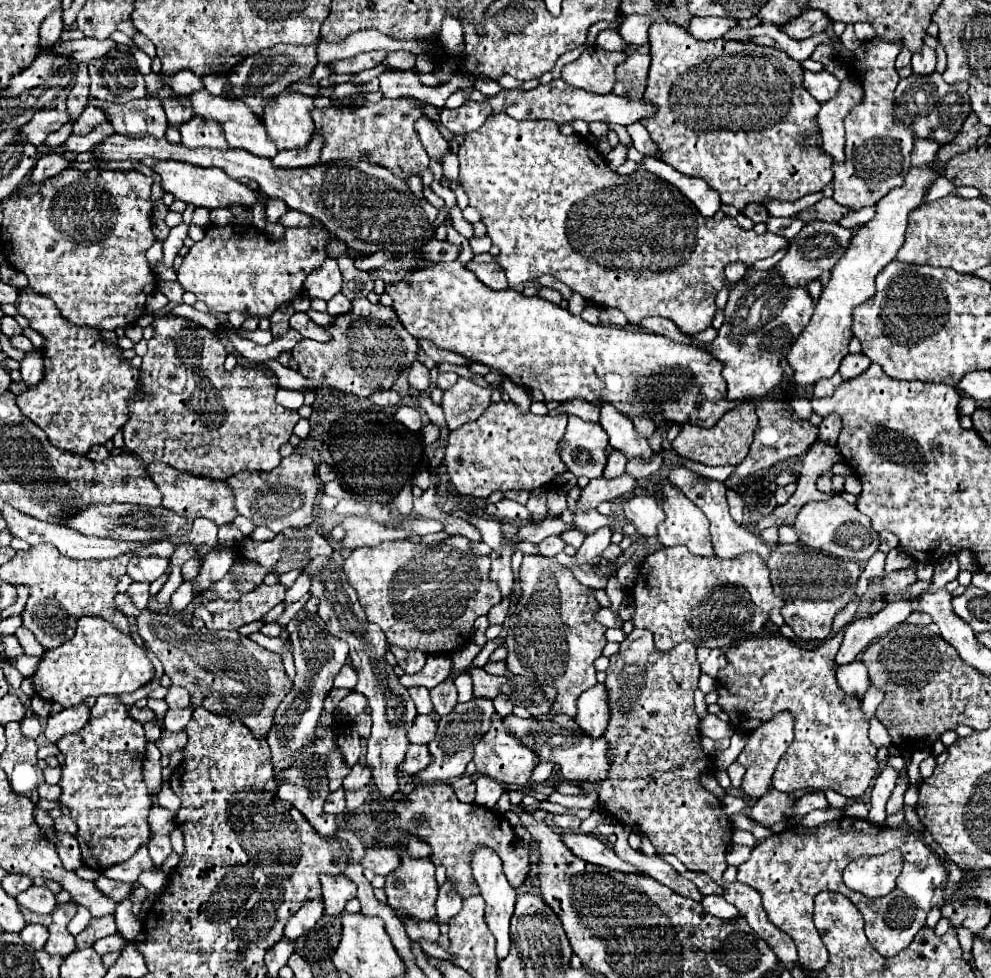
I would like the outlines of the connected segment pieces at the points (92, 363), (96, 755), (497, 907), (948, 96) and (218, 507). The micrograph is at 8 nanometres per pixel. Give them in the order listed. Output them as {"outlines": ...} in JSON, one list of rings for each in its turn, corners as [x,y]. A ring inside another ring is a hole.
{"outlines":[[[[30,287],[18,291],[18,295],[20,295],[16,301],[18,313],[30,321],[30,327],[44,337],[45,343],[42,348],[44,377],[38,385],[30,385],[22,395],[16,395],[16,403],[20,411],[46,433],[48,441],[54,447],[76,455],[86,455],[90,447],[104,445],[124,427],[124,423],[128,421],[128,401],[142,399],[140,369],[132,367],[130,359],[122,357],[122,347],[118,347],[116,343],[104,341],[98,329],[78,327],[68,323],[48,297],[42,297],[38,291]]],[[[100,695],[96,705],[92,707],[92,715],[88,723],[72,735],[64,735],[56,741],[60,753],[64,755],[62,765],[62,795],[60,805],[70,809],[70,817],[76,821],[76,841],[80,843],[82,863],[98,873],[104,873],[108,867],[128,861],[134,853],[150,841],[150,825],[148,825],[148,811],[150,811],[150,795],[148,787],[142,777],[142,761],[146,751],[146,737],[140,723],[128,717],[128,707],[118,701],[114,695]]],[[[478,847],[474,857],[472,857],[472,873],[474,873],[474,879],[480,887],[480,895],[484,897],[486,901],[486,923],[488,923],[488,929],[492,931],[492,935],[496,937],[496,957],[498,959],[504,959],[510,951],[510,917],[512,917],[512,911],[514,911],[514,903],[516,903],[516,891],[510,887],[504,871],[502,871],[502,861],[498,859],[498,855],[488,849],[488,847]]],[[[940,73],[932,75],[910,75],[900,79],[896,87],[896,119],[904,125],[910,125],[920,139],[934,139],[940,145],[950,143],[956,133],[962,129],[962,123],[970,115],[968,83],[948,85]],[[922,83],[922,85],[920,85]]],[[[152,463],[152,465],[148,465],[148,471],[150,469],[156,471],[156,473],[150,473],[150,477],[162,493],[162,507],[176,511],[178,515],[184,515],[190,521],[194,521],[198,517],[206,517],[206,519],[214,521],[218,527],[232,523],[234,517],[240,515],[234,505],[234,491],[232,491],[232,487],[228,487],[226,481],[200,479],[200,477],[194,477],[184,471],[180,473],[178,469],[174,469],[166,463]]]]}

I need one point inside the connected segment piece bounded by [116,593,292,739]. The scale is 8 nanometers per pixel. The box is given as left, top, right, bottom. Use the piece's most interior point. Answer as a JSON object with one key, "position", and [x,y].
{"position":[230,675]}

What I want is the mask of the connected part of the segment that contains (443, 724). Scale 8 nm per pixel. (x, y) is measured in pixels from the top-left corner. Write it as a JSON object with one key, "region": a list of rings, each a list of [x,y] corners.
{"region":[[[472,699],[468,703],[458,703],[454,711],[438,721],[436,739],[428,743],[432,763],[416,775],[420,783],[436,783],[436,781],[448,781],[454,777],[462,777],[466,771],[466,765],[472,761],[474,747],[482,739],[482,735],[490,729],[490,715],[494,713],[494,705],[490,699]]]}

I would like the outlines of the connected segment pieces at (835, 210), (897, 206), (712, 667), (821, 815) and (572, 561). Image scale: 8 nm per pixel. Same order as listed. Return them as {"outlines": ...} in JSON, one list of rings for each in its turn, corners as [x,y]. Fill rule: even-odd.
{"outlines":[[[[822,199],[818,201],[812,211],[800,211],[800,215],[796,215],[796,219],[802,219],[804,223],[810,223],[810,221],[838,221],[842,215],[846,215],[848,209],[840,207],[836,201],[832,199]]],[[[928,163],[924,167],[910,167],[908,175],[904,179],[904,185],[898,189],[892,189],[880,203],[876,205],[876,215],[860,227],[852,243],[848,245],[848,251],[836,261],[828,285],[822,289],[822,295],[816,303],[816,311],[792,345],[788,353],[788,361],[794,369],[794,385],[814,385],[822,377],[832,377],[840,361],[848,355],[848,343],[854,337],[852,335],[852,311],[856,305],[868,301],[876,289],[874,279],[876,275],[888,265],[898,249],[904,245],[904,233],[908,227],[908,213],[918,209],[924,203],[924,195],[930,189],[930,185],[940,177],[942,173],[936,171],[934,163]]],[[[698,647],[698,661],[700,667],[706,675],[710,677],[718,677],[718,671],[728,663],[726,655],[722,653],[722,649],[708,649],[708,647]]],[[[826,809],[826,811],[810,811],[806,813],[802,819],[800,819],[800,825],[804,827],[816,827],[816,825],[822,825],[822,823],[828,823],[828,821],[834,821],[834,819],[840,819],[844,813],[840,809]]],[[[602,527],[592,535],[586,535],[582,547],[576,551],[576,555],[566,555],[560,552],[556,557],[558,563],[562,565],[578,565],[578,563],[592,563],[594,557],[598,557],[608,545],[610,545],[610,537],[612,537],[612,529],[610,527]]]]}

